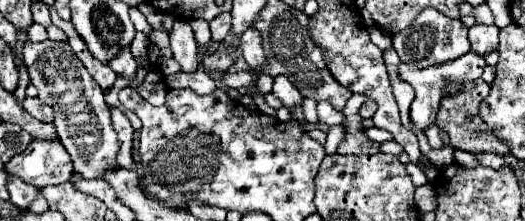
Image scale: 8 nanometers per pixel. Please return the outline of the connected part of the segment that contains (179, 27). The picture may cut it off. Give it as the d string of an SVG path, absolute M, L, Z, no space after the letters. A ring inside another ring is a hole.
M177 19L173 25L173 31L169 33L171 51L173 57L179 61L181 71L197 71L197 41L193 37L189 21Z

